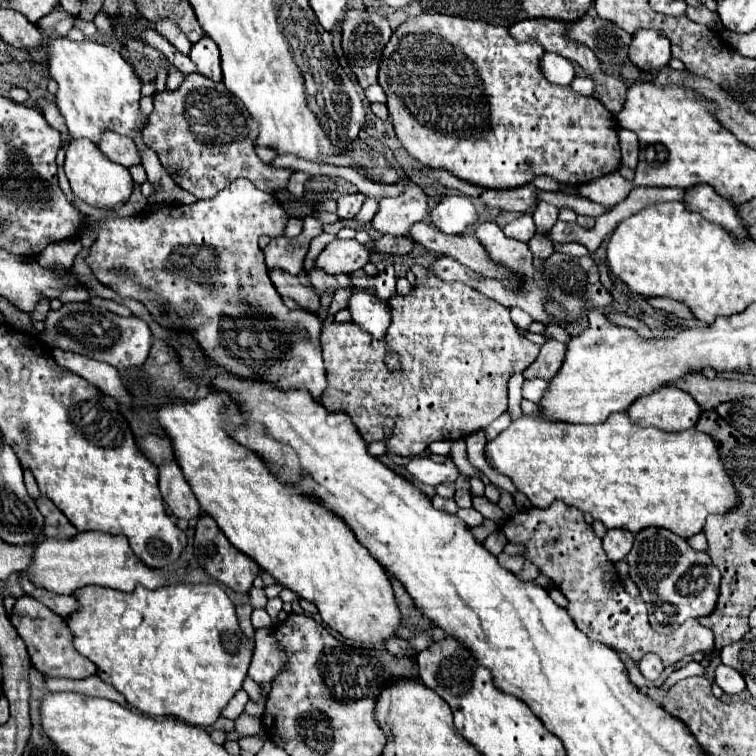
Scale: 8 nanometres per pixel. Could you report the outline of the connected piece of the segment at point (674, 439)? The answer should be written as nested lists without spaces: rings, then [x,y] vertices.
[[[614,412],[614,414],[610,414],[610,418],[606,422],[602,422],[602,424],[590,424],[590,426],[550,422],[550,420],[542,420],[540,416],[522,416],[520,420],[512,422],[504,432],[500,432],[498,438],[494,438],[492,442],[488,442],[486,444],[486,452],[488,452],[494,468],[498,472],[506,474],[514,482],[516,490],[522,492],[522,494],[526,494],[526,498],[532,502],[532,506],[546,508],[554,500],[562,500],[562,502],[566,502],[566,504],[570,504],[570,506],[574,506],[574,508],[578,508],[582,512],[590,512],[592,518],[604,522],[606,528],[624,528],[624,530],[630,530],[632,534],[638,534],[640,530],[644,530],[648,526],[656,526],[656,528],[672,530],[680,538],[688,540],[690,536],[694,536],[694,534],[698,534],[698,532],[704,530],[706,518],[710,514],[726,514],[726,512],[734,510],[740,504],[740,498],[738,498],[738,492],[734,490],[730,474],[728,474],[726,466],[722,464],[718,446],[716,446],[716,442],[708,434],[698,432],[694,428],[688,428],[684,432],[664,432],[664,430],[658,430],[658,428],[638,428],[636,424],[630,422],[630,418],[628,418],[626,412]]]

